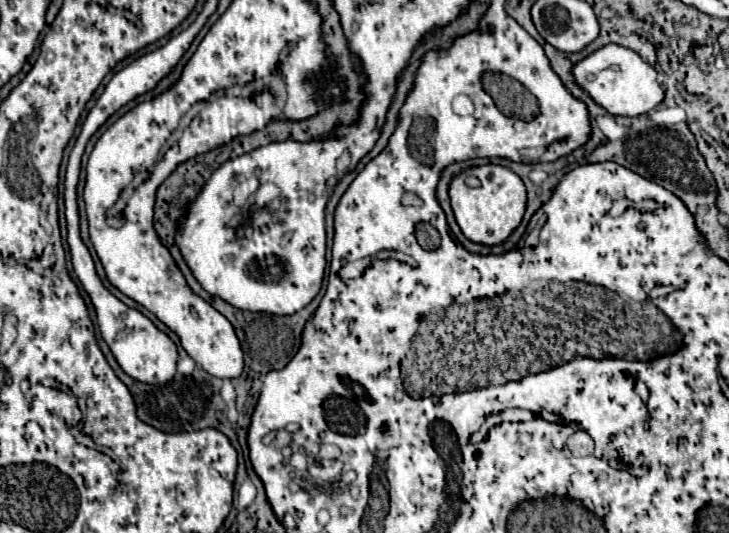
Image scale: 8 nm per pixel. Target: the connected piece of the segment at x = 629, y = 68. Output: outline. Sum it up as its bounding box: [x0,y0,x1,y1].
[573,44,663,116]

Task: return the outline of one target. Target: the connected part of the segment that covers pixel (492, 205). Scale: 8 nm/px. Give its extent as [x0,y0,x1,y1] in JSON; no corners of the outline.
[449,164,525,244]

